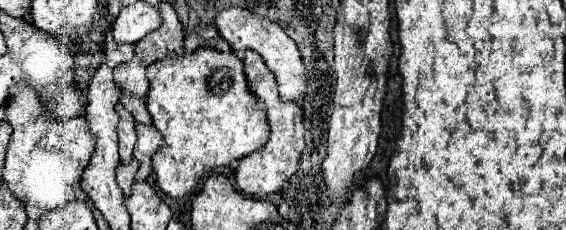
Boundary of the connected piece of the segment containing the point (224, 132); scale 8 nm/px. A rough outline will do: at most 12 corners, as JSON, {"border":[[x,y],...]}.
{"border":[[232,51],[148,65],[172,199],[260,149],[264,107]]}

